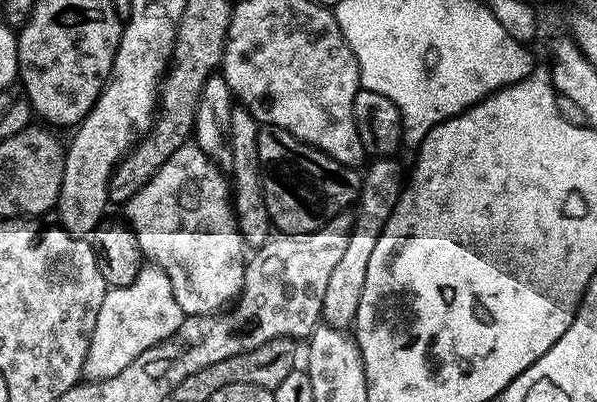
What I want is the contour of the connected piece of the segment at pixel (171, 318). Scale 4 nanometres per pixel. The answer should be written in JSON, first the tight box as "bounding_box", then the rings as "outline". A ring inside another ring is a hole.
{"bounding_box":[83,264,185,380],"outline":[[[146,264],[138,272],[134,284],[113,286],[98,308],[98,320],[90,336],[90,348],[84,361],[83,377],[88,380],[118,376],[126,364],[138,360],[142,352],[154,348],[166,340],[182,324],[185,314],[174,300],[174,288],[170,288],[170,276],[162,268]]]}

